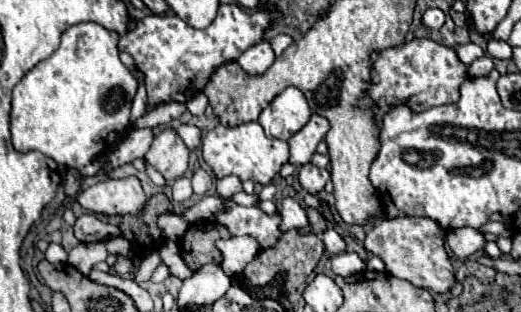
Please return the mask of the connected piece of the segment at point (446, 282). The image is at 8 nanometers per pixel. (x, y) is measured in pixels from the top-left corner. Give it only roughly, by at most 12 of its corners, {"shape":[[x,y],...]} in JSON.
{"shape":[[384,218],[364,248],[392,276],[442,294],[456,282],[428,218]]}

